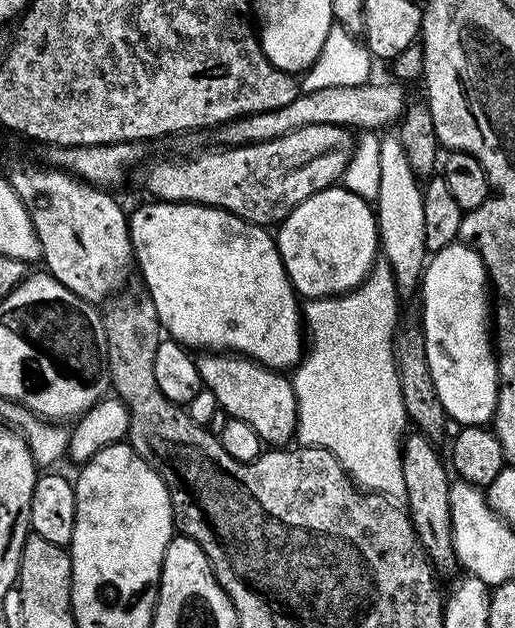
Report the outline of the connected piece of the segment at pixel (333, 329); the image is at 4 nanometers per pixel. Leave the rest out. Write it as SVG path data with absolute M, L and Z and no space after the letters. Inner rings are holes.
M381 258L353 291L338 296L306 299L301 315L310 344L306 356L294 369L291 378L297 398L298 443L329 450L339 459L341 466L360 489L377 492L388 498L405 497L405 478L402 477L400 454L405 434L402 429L409 422L400 394L395 362L395 333L399 326L397 298L399 291L391 264Z

